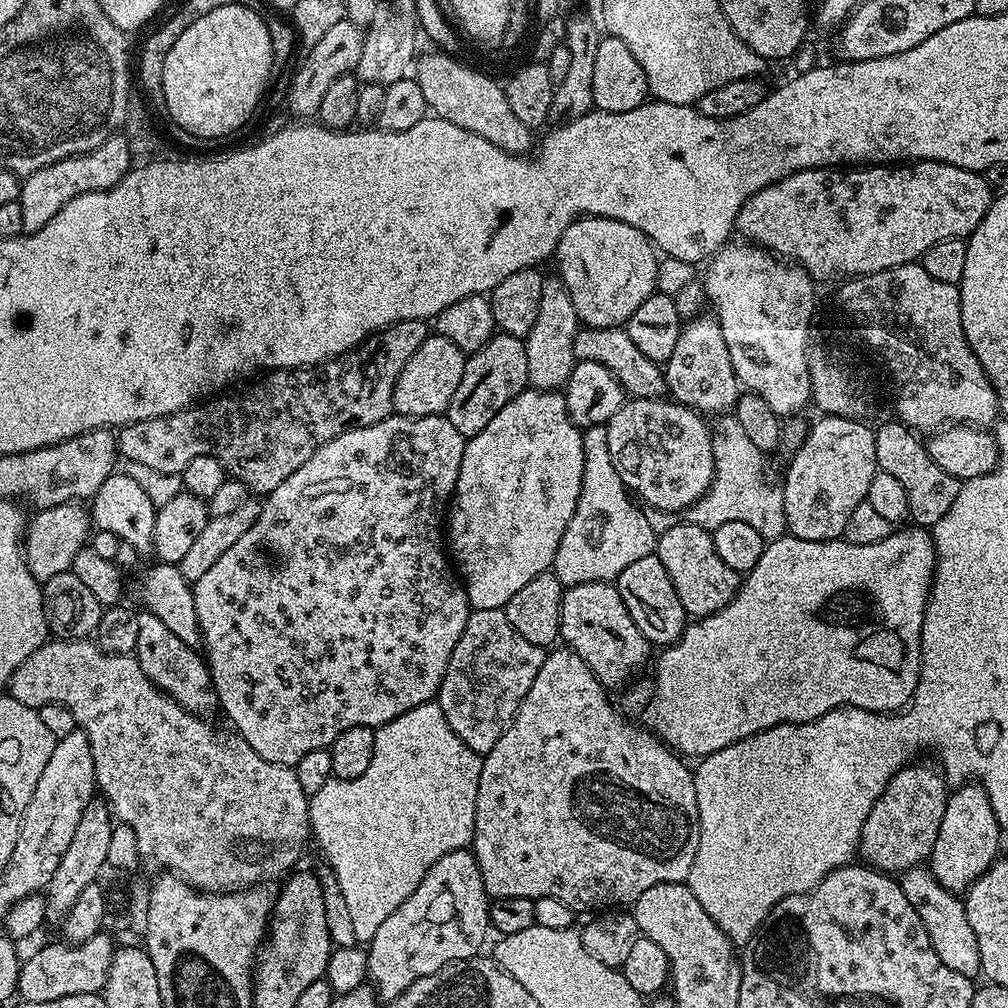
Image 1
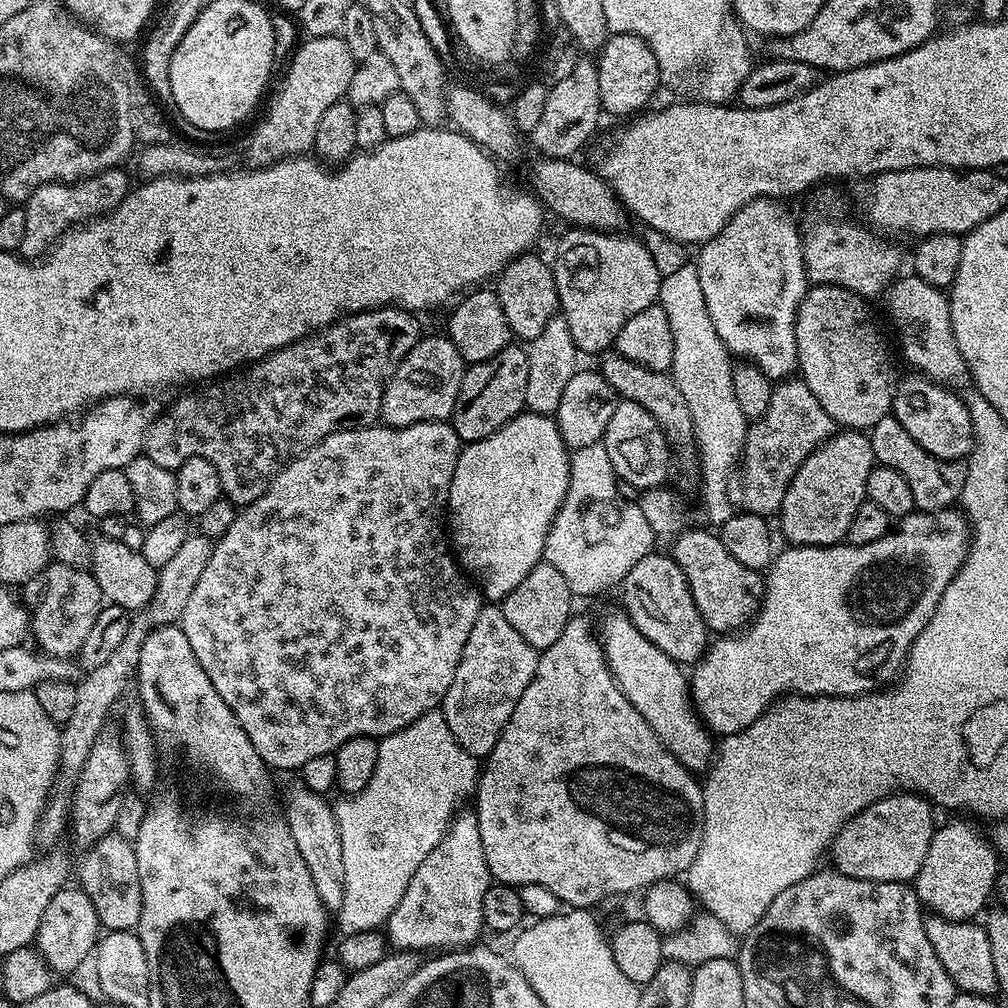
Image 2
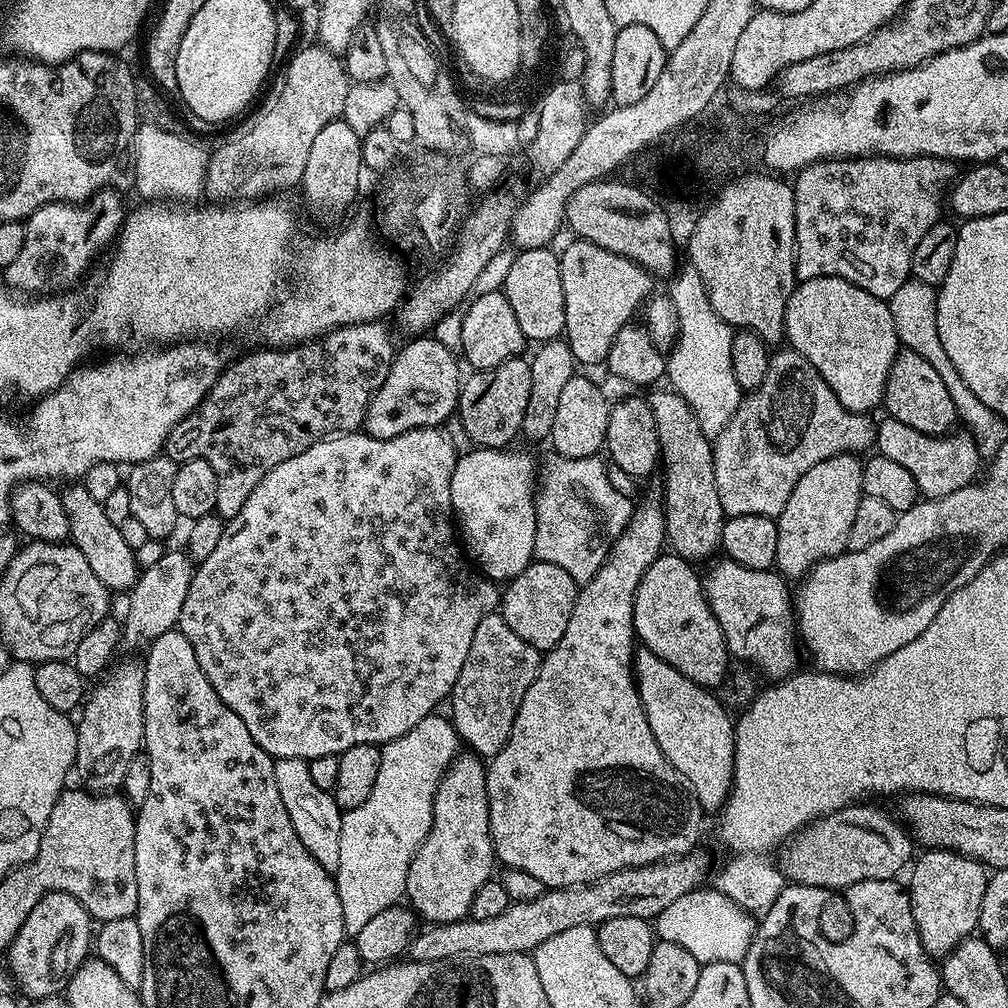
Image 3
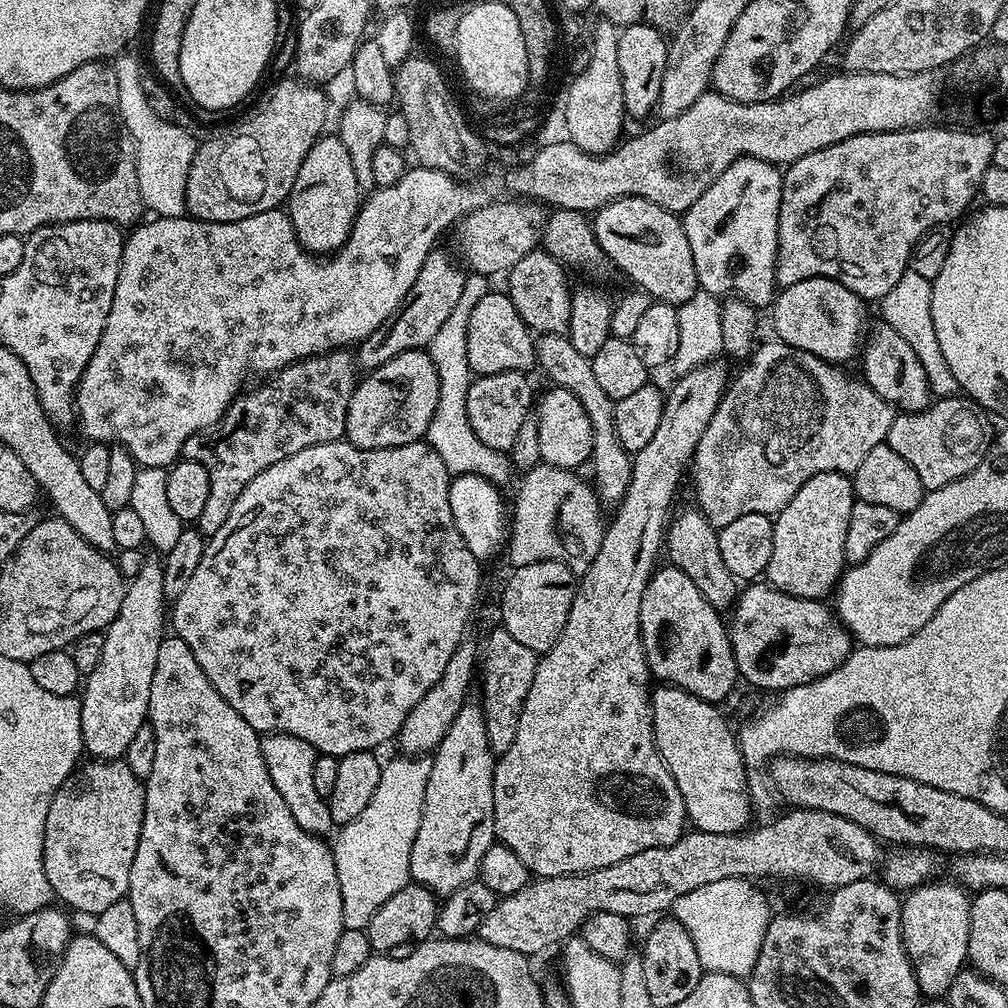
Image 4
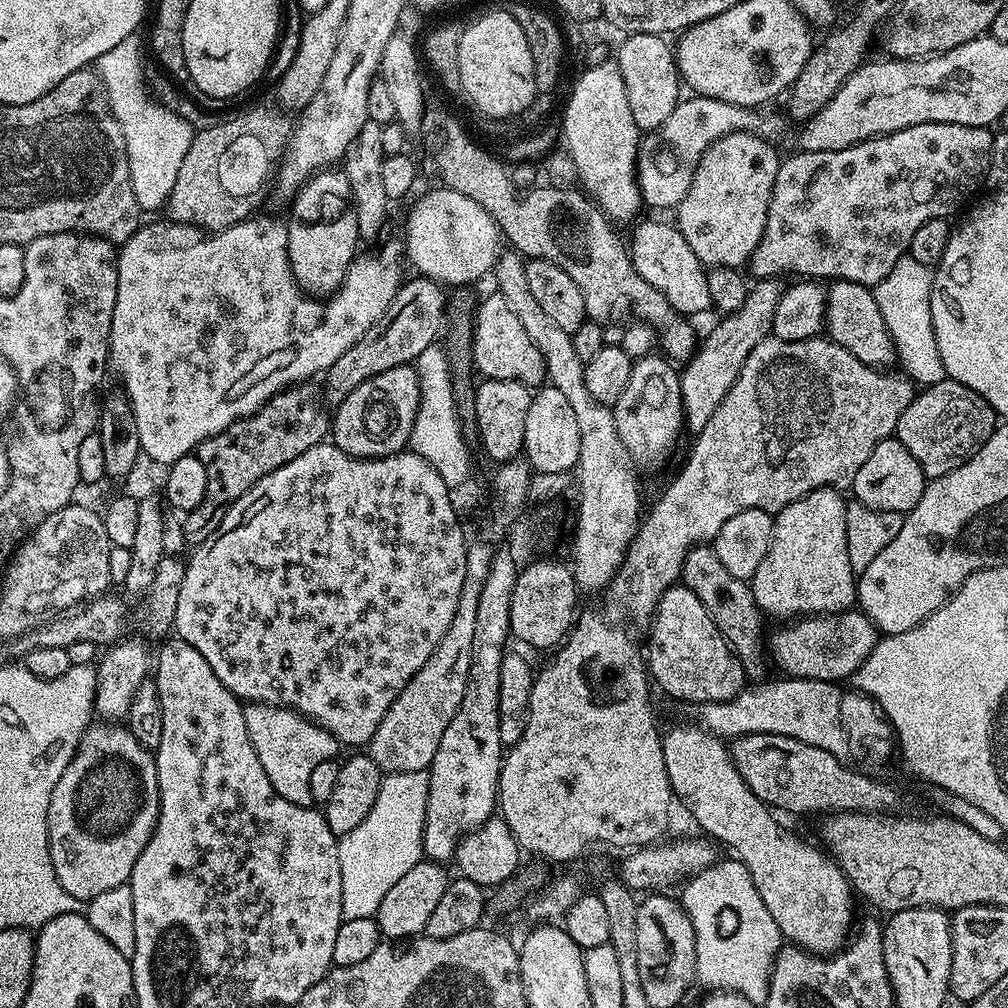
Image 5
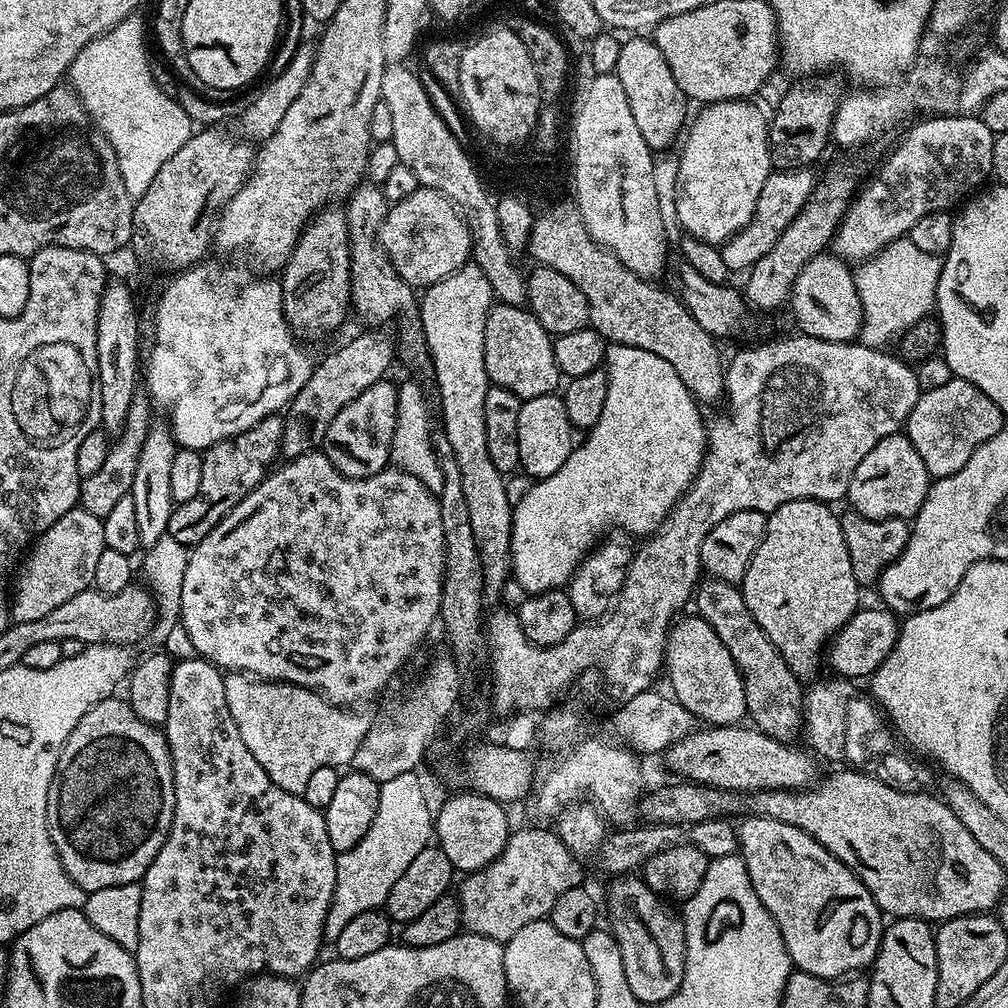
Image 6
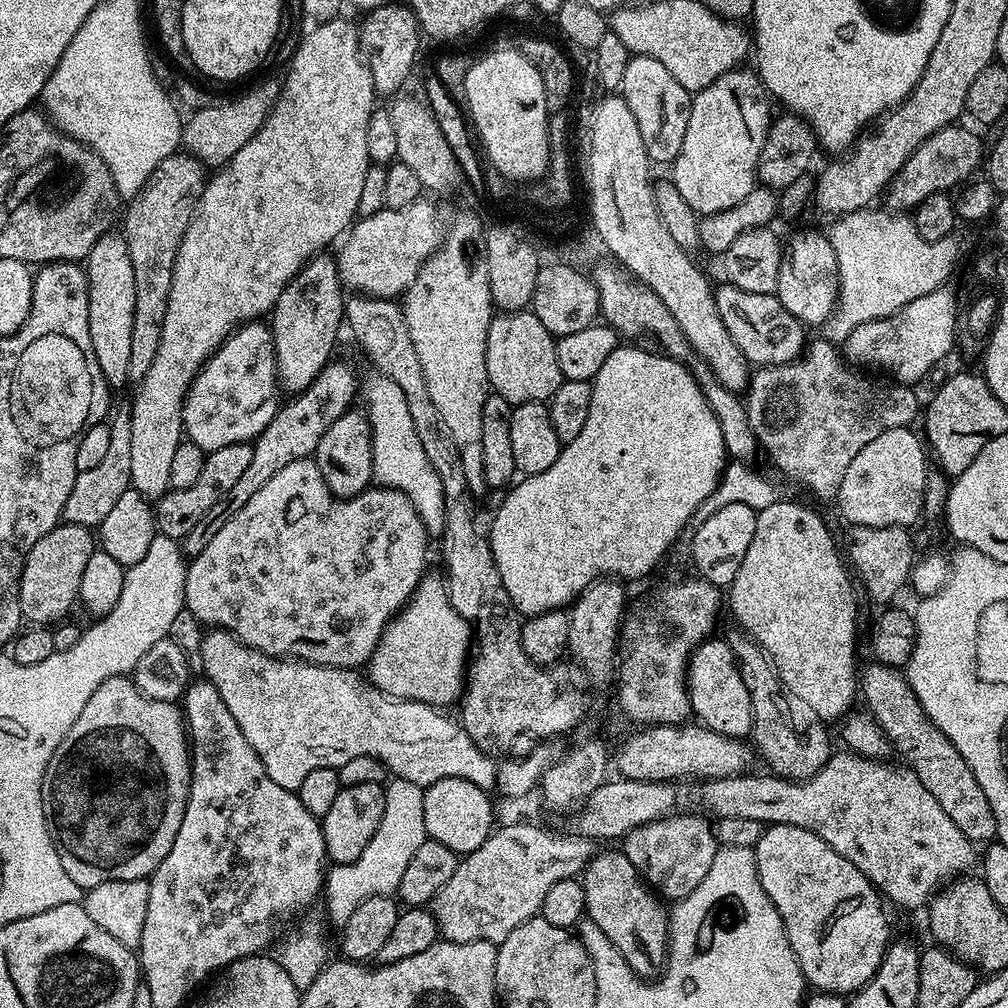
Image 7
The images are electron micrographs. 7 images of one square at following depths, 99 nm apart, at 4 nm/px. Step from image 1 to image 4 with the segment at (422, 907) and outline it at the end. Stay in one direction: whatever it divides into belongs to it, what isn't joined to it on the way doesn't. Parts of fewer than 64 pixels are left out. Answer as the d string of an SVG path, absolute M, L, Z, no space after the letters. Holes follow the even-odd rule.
M466 702L462 706L462 710L458 710L454 722L450 722L442 742L431 757L430 778L426 778L426 798L422 806L422 822L418 822L418 834L414 834L414 846L410 846L411 879L415 883L426 886L431 892L435 892L437 897L443 898L449 896L454 890L458 890L462 886L469 884L472 880L477 879L480 874L480 867L482 866L482 858L486 858L486 850L490 850L490 846L496 840L496 831L494 830L494 770L496 769L497 759L497 753L493 752L490 746L490 738L486 738L484 709L480 707L479 703Z

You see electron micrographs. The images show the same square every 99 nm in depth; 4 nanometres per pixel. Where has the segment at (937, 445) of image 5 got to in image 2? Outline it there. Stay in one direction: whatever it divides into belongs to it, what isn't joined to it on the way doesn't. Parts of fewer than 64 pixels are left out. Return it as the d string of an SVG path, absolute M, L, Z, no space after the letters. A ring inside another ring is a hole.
M889 414L882 418L870 429L867 438L876 464L890 470L898 470L898 474L906 478L917 512L941 512L959 501L962 486L966 482L965 465L955 460L934 458L934 454L922 450L922 446L918 446L918 442L914 442L914 438L910 438L910 434L902 430L902 422L898 422L896 416Z

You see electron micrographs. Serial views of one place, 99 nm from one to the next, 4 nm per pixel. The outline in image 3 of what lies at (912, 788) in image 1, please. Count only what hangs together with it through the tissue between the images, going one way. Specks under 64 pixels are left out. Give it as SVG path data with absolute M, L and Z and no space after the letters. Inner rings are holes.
M849 806L839 808L834 814L824 816L801 828L795 836L785 840L778 852L778 867L785 881L823 888L849 888L867 880L894 880L913 863L914 841L899 819L887 816L880 808Z

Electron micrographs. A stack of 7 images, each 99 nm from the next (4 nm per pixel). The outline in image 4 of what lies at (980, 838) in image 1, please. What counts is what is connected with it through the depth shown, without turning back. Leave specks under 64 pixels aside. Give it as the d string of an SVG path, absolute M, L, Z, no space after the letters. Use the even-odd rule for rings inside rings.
M932 883L919 884L903 897L900 929L904 949L916 971L921 993L928 998L940 998L947 993L954 978L967 963L972 901L969 893L959 883Z

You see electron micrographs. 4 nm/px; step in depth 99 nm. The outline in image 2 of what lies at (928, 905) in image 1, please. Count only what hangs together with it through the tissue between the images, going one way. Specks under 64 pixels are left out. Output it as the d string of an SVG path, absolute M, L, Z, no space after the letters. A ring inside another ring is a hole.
M928 914L924 917L926 938L938 954L938 962L946 966L946 974L956 983L961 992L973 992L979 996L997 995L996 975L994 974L994 954L990 950L988 929L983 923L972 920L947 920L944 916Z

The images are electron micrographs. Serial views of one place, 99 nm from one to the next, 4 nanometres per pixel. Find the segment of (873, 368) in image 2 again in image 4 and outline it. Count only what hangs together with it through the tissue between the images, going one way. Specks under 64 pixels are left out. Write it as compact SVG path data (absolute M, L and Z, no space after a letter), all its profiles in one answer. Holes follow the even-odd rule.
M810 278L781 289L773 299L773 335L795 349L806 350L823 360L846 364L860 350L866 330L865 301L834 279Z

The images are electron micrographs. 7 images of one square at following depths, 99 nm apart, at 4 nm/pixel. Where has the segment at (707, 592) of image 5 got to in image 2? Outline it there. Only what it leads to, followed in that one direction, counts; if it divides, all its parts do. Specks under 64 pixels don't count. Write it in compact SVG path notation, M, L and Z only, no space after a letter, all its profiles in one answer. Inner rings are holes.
M609 350L599 357L599 372L606 378L606 382L610 382L610 386L615 390L620 400L632 400L638 406L642 406L642 410L646 410L650 414L650 418L654 418L654 422L658 422L660 429L664 431L664 437L668 439L668 447L673 453L676 452L680 456L688 456L684 460L684 484L688 488L695 489L698 484L698 460L697 451L692 434L692 423L690 422L690 406L686 406L686 398L682 398L682 390L678 390L676 383L672 381L668 372L659 372L658 370L650 370L646 366L638 366L638 362L630 362L630 358L626 358L621 352Z

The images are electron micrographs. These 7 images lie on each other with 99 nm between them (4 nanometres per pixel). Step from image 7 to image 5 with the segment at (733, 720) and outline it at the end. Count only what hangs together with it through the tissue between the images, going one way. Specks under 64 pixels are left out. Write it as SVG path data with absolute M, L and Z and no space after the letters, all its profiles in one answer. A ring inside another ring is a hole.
M677 582L662 594L662 598L653 614L648 632L648 648L646 644L646 667L651 679L668 696L676 700L689 700L693 706L699 706L706 702L726 702L733 700L739 692L746 687L744 667L741 666L738 657L732 653L732 649L722 638L718 626L710 614L706 614L706 606L698 602L698 594L694 594L683 583Z

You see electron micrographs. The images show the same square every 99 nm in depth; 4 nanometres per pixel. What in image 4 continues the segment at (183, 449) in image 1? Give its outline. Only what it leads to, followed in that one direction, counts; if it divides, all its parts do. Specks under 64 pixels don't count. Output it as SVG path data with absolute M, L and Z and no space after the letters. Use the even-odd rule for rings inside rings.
M348 350L295 360L282 371L267 377L261 383L264 384L261 388L256 388L253 392L248 390L237 396L218 423L186 438L183 459L202 462L202 466L206 466L206 474L210 474L210 495L206 498L206 507L198 521L198 527L205 537L222 530L226 518L230 518L230 510L234 510L234 502L238 502L238 494L242 494L242 490L246 490L246 486L250 486L250 482L254 482L254 478L258 478L262 470L270 470L274 462L282 462L282 458L290 458L290 454L298 454L298 450L306 450L315 444L329 444L344 436L350 398L358 383L356 372L358 373L357 361Z

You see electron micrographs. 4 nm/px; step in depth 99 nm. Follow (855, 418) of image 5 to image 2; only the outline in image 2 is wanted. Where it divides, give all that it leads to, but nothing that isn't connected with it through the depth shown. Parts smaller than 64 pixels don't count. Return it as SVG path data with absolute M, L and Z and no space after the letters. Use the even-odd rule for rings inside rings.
M800 378L779 381L772 389L766 414L762 414L762 418L748 429L742 457L744 485L740 488L740 500L738 496L739 507L765 518L771 517L771 512L772 515L779 513L786 490L804 459L819 444L825 444L837 428L838 425L814 398L804 381Z

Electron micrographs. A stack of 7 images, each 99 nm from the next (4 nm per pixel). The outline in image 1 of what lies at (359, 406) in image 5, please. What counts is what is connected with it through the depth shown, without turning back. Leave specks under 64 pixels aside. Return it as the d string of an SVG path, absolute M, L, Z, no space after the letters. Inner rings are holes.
M430 334L414 354L410 354L410 362L402 366L402 374L398 374L398 382L394 386L393 413L402 416L439 416L447 413L450 398L454 398L454 390L458 390L458 382L462 382L466 354L450 342L450 338Z

